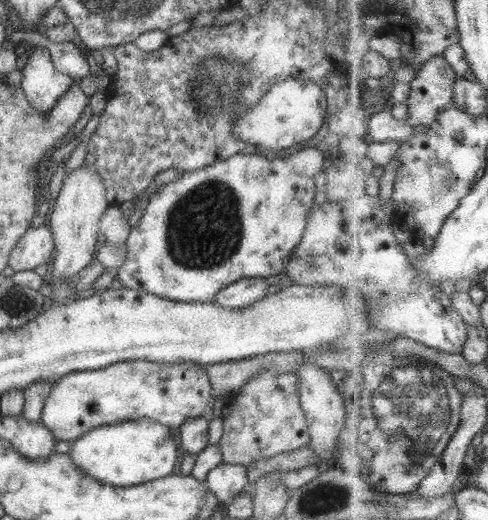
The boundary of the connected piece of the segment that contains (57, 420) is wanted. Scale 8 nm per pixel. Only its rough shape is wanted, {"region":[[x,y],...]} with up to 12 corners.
{"region":[[121,361],[53,382],[56,441],[138,417],[178,428],[215,400],[199,364]]}

